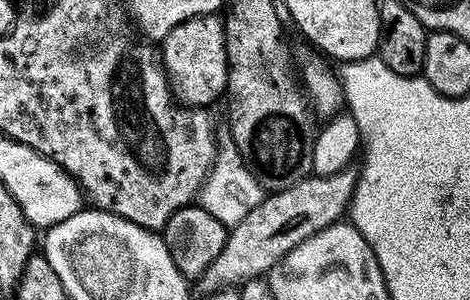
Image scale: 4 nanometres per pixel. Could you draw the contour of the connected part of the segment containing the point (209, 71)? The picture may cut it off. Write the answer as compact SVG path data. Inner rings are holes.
M203 16L193 18L176 28L160 43L162 58L166 61L166 74L170 77L170 86L174 94L182 102L194 106L190 108L210 108L218 97L225 95L228 90L228 59L226 57L226 27L223 19L218 16Z

